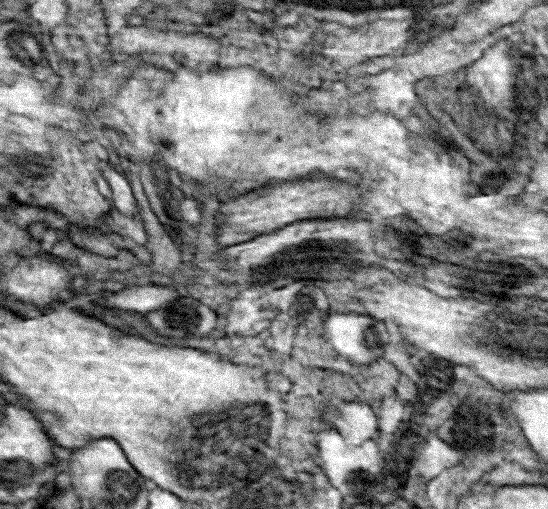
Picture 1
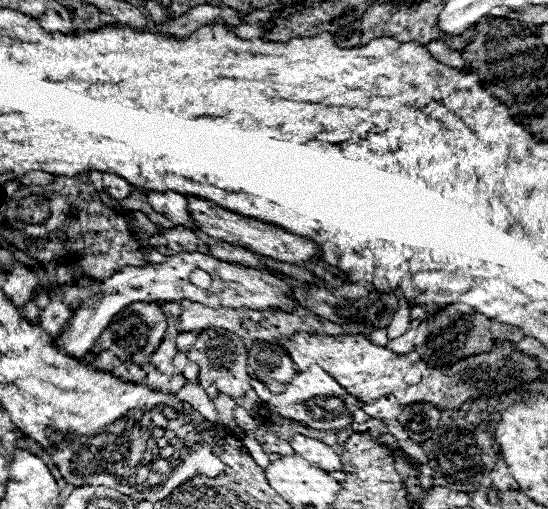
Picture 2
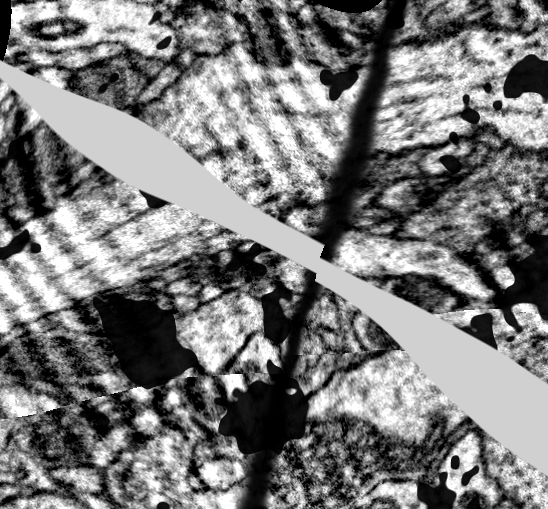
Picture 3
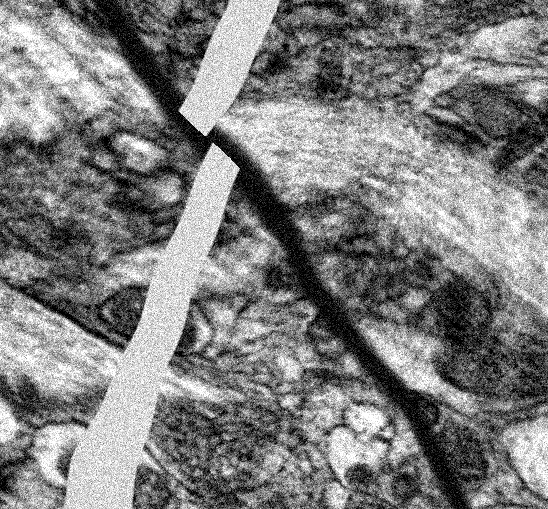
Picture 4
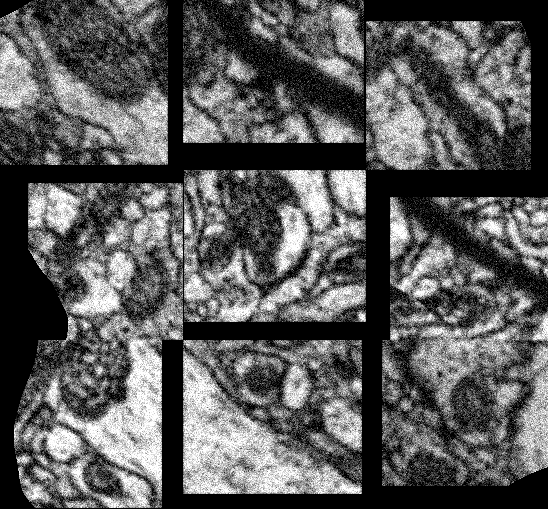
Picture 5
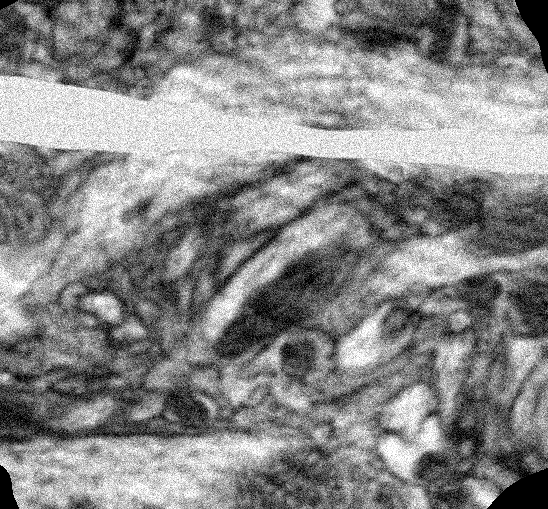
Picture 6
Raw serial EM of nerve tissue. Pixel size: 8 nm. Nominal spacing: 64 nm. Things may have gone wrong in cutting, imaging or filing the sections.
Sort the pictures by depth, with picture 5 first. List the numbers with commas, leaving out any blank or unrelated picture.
5, 1, 6, 4, 3, 2

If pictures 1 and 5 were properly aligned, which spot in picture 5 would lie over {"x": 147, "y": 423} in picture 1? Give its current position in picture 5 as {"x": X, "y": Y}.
{"x": 147, "y": 444}

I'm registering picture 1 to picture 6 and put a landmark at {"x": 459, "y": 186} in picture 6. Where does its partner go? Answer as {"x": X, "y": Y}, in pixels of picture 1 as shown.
{"x": 497, "y": 266}

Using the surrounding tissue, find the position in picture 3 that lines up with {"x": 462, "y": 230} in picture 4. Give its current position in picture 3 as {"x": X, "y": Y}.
{"x": 101, "y": 260}

